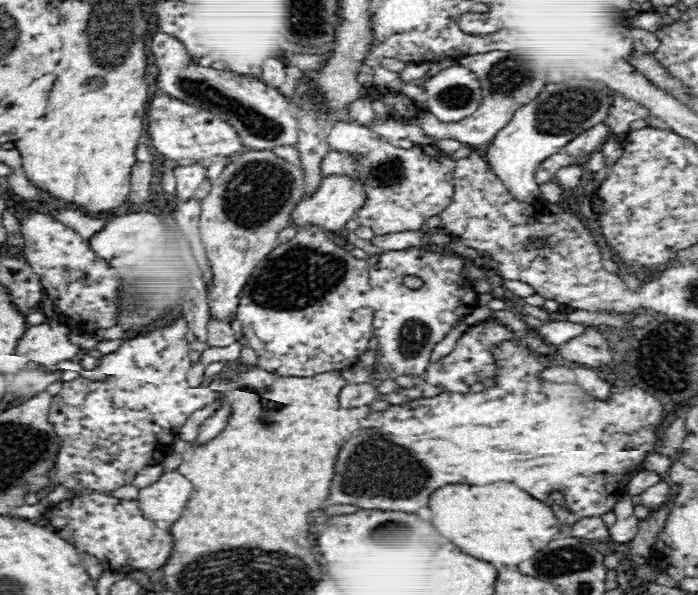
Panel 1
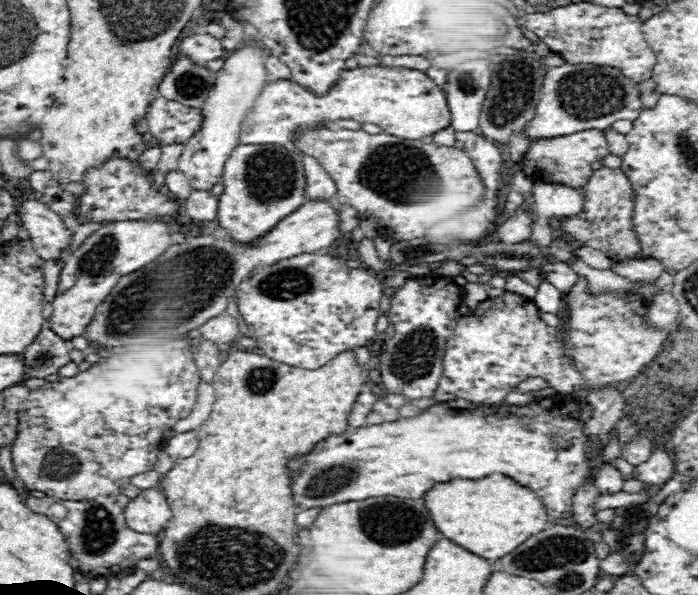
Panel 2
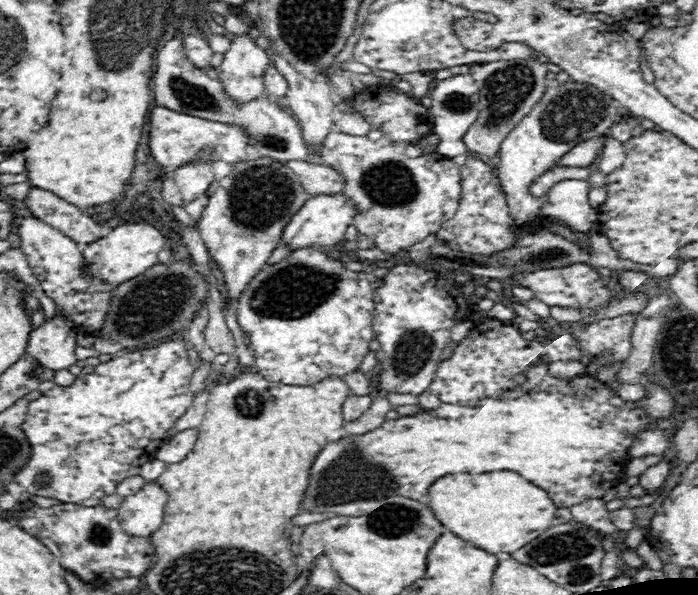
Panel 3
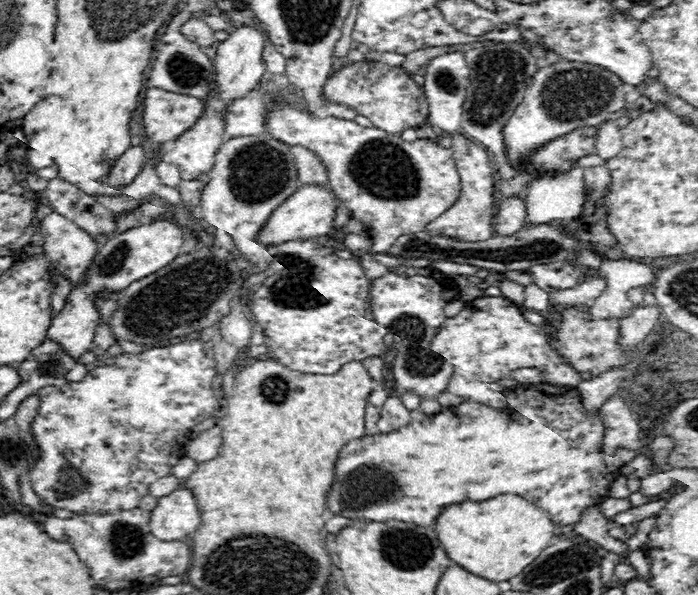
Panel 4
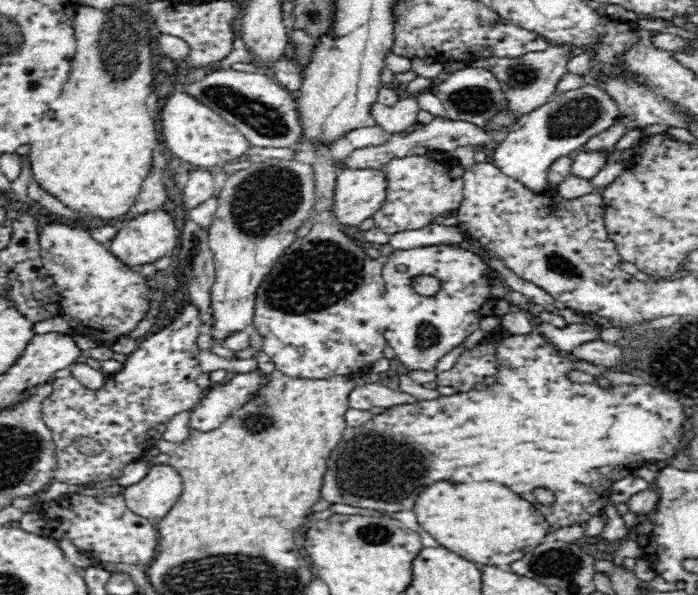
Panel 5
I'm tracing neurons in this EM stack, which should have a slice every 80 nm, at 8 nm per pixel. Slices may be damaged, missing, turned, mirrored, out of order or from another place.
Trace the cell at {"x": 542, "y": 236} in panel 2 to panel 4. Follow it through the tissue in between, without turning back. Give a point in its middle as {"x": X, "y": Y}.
{"x": 561, "y": 197}

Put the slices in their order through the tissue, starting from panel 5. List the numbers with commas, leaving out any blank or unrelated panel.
5, 1, 3, 4, 2

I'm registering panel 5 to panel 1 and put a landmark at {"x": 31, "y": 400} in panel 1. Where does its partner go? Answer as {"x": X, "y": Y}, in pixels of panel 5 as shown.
{"x": 19, "y": 399}

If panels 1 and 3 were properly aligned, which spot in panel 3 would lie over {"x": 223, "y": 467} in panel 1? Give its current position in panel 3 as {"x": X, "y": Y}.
{"x": 202, "y": 475}

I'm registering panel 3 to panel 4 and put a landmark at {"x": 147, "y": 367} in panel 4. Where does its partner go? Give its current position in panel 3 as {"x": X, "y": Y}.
{"x": 129, "y": 373}

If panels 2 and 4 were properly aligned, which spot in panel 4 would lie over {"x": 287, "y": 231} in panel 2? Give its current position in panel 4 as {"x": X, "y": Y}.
{"x": 273, "y": 223}

